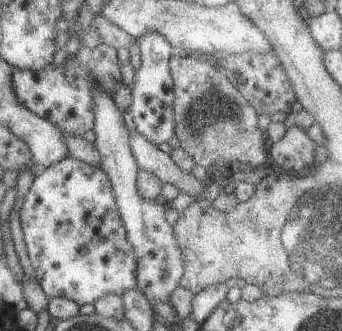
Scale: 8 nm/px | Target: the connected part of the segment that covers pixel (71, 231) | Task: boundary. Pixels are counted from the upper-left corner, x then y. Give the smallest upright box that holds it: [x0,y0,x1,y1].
[20,157,138,305]

